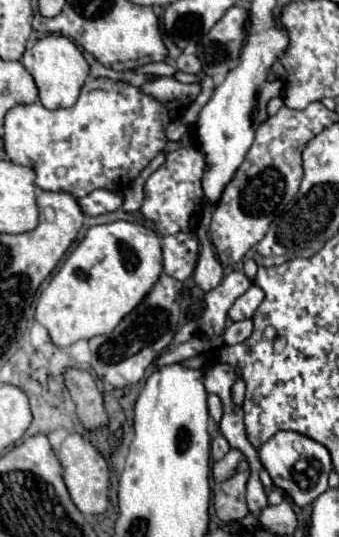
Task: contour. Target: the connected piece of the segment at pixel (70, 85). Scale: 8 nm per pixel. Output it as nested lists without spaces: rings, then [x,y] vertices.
[[[47,35],[39,39],[31,53],[27,51],[21,57],[23,67],[33,75],[35,85],[39,89],[39,99],[47,109],[59,109],[59,107],[73,107],[79,91],[85,83],[85,77],[89,75],[89,63],[85,61],[83,53],[77,49],[73,41],[69,41],[63,35]]]

